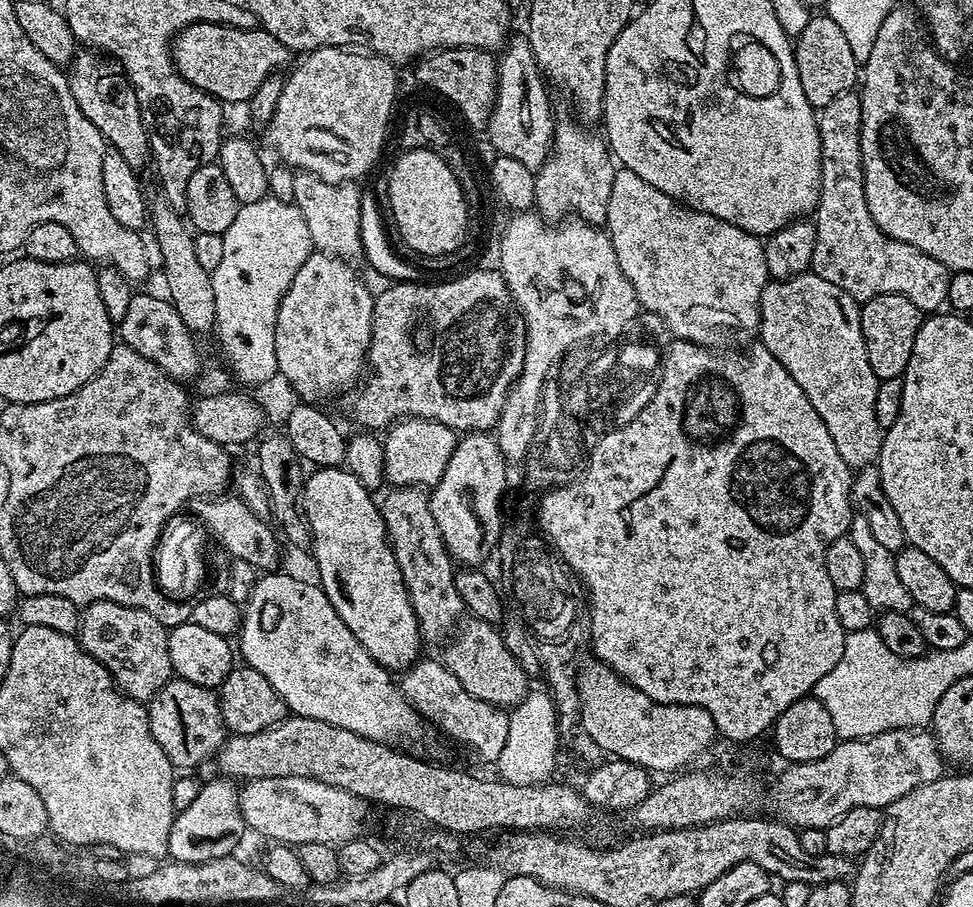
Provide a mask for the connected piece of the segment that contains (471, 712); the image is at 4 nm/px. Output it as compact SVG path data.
M417 659L403 673L404 681L401 679L398 687L404 697L429 725L437 724L450 739L476 752L478 759L495 762L506 746L508 712L490 702L482 702L482 698L474 698L474 694L468 693L466 686L462 686L462 682L458 682L458 678L454 678L454 674L439 659L424 659Z

